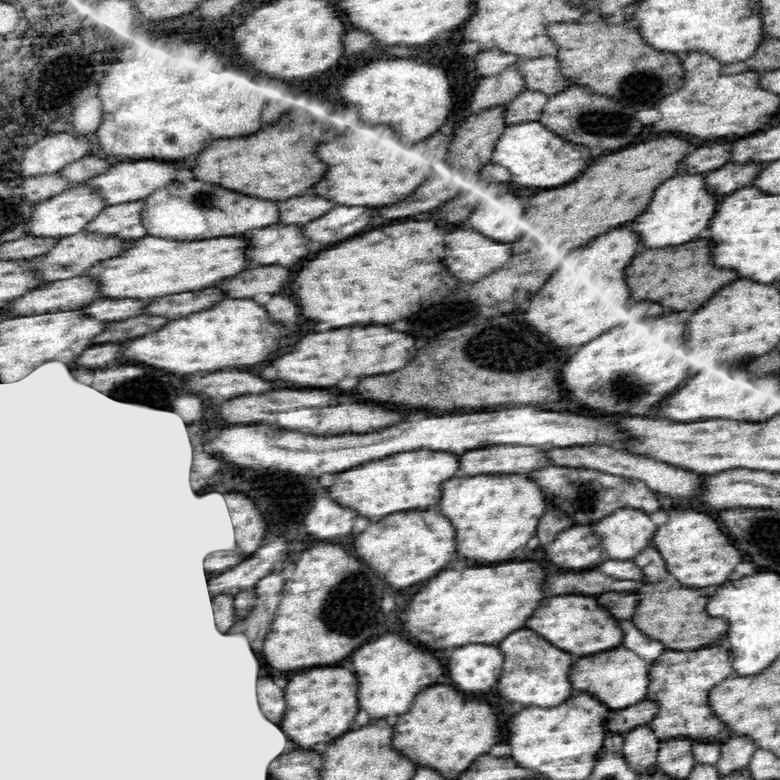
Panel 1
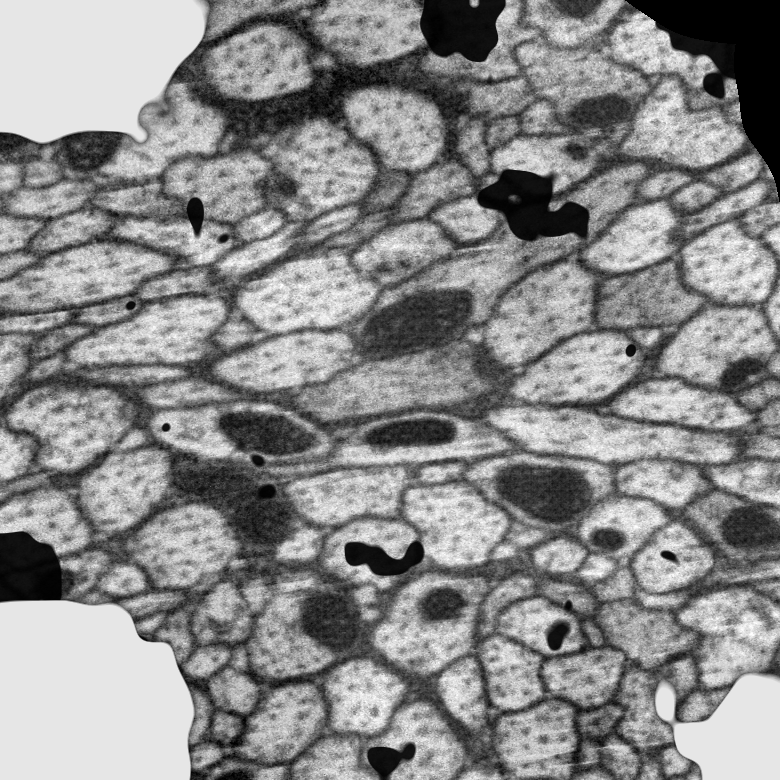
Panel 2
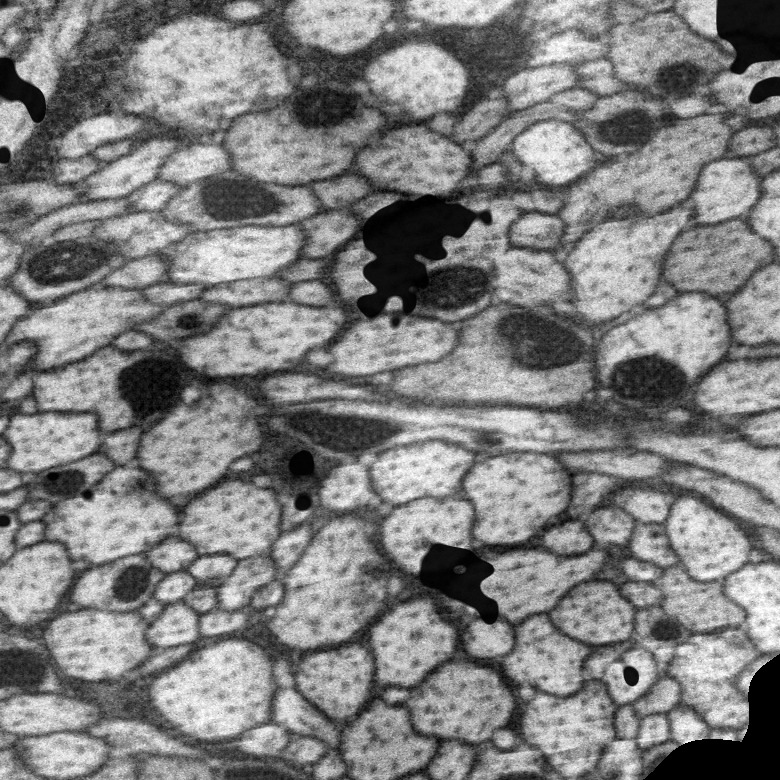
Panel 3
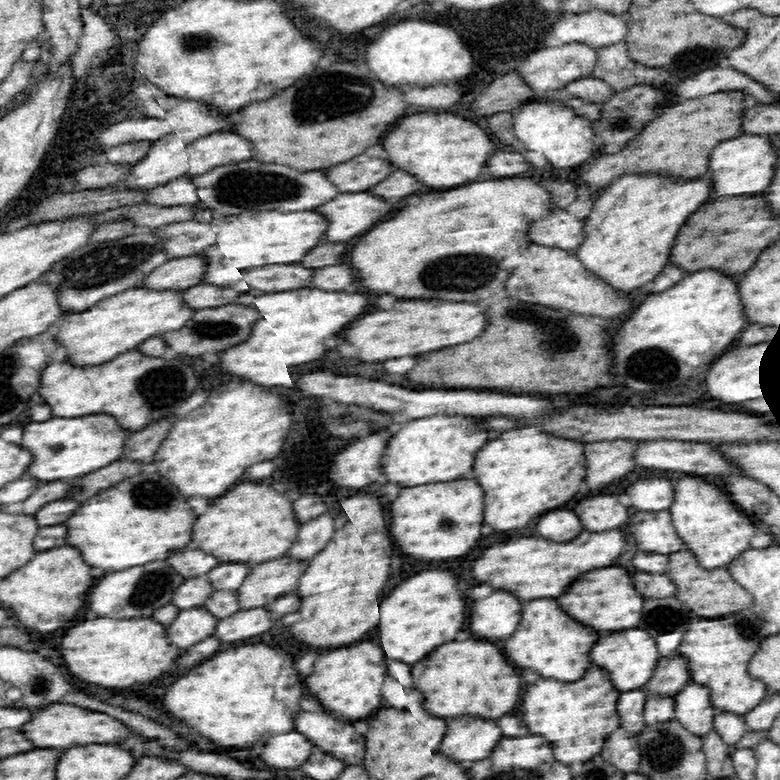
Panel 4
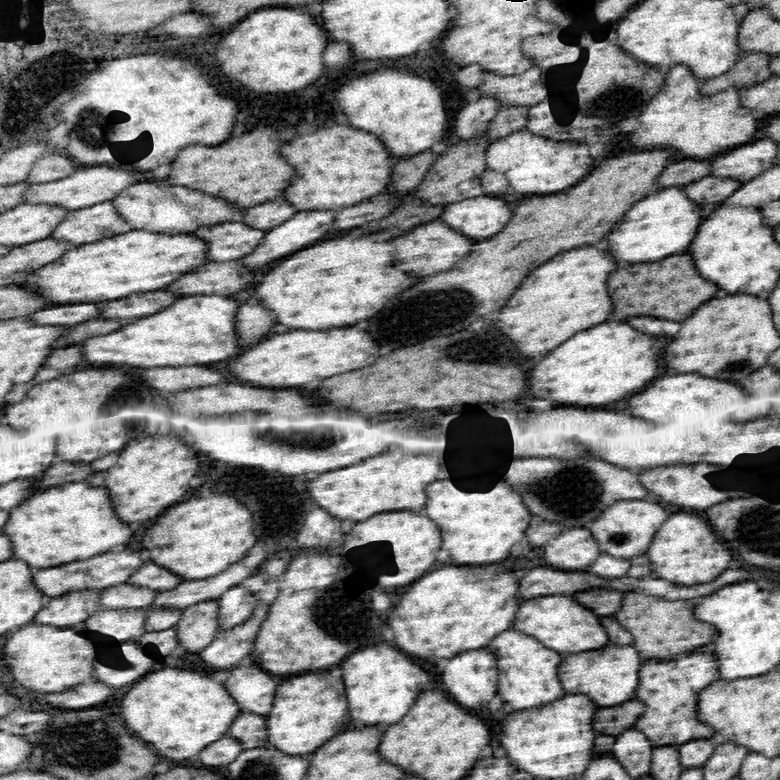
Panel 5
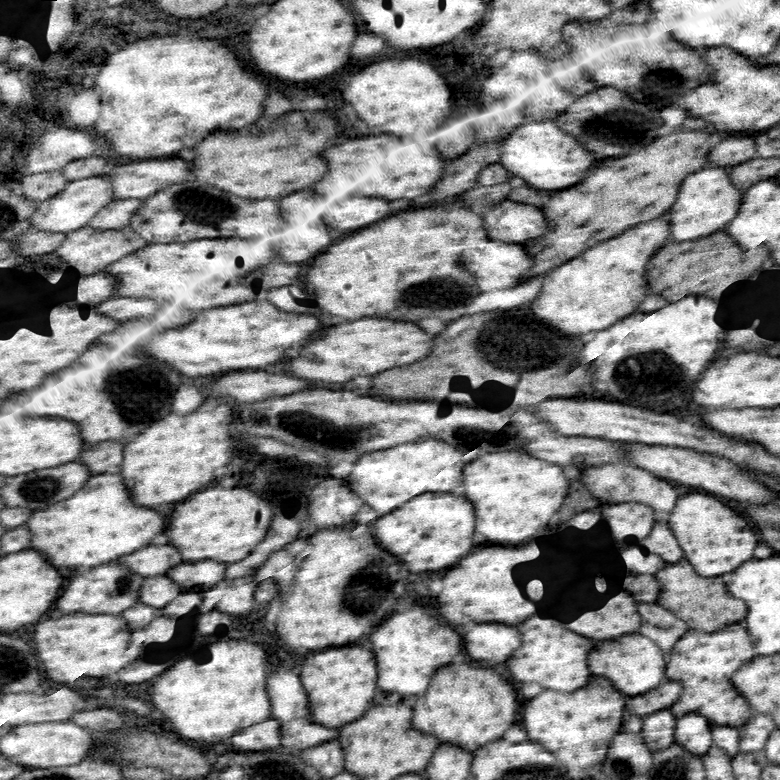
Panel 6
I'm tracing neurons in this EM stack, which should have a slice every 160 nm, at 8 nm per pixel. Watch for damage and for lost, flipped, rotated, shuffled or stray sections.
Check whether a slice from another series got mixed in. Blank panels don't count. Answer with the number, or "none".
none

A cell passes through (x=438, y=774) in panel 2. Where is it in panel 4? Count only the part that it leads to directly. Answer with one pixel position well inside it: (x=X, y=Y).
(x=473, y=677)

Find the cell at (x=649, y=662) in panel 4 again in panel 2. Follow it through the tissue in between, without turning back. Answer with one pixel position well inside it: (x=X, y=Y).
(x=589, y=679)

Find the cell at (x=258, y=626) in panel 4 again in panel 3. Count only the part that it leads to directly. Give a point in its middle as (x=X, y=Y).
(x=216, y=623)

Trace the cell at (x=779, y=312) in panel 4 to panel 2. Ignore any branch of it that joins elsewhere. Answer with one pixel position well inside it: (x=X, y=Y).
(x=719, y=349)

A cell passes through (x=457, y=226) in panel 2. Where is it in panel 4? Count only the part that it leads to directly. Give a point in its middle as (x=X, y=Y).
(x=561, y=229)

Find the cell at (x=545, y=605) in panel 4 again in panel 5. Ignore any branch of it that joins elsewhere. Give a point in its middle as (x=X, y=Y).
(x=528, y=679)

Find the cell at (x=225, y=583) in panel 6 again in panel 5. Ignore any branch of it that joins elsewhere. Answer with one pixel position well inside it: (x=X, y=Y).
(x=197, y=629)

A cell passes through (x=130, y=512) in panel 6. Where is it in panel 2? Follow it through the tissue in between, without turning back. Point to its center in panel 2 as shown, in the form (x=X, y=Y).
(x=43, y=524)

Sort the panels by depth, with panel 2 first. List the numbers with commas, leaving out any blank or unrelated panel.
2, 5, 1, 6, 3, 4

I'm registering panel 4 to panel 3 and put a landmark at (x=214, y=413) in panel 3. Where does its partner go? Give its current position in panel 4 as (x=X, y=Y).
(x=218, y=424)

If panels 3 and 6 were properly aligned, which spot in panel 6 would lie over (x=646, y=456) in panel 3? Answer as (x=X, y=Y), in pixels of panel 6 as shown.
(x=659, y=448)

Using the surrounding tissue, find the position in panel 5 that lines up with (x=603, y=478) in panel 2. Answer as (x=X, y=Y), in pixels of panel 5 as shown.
(x=610, y=478)

